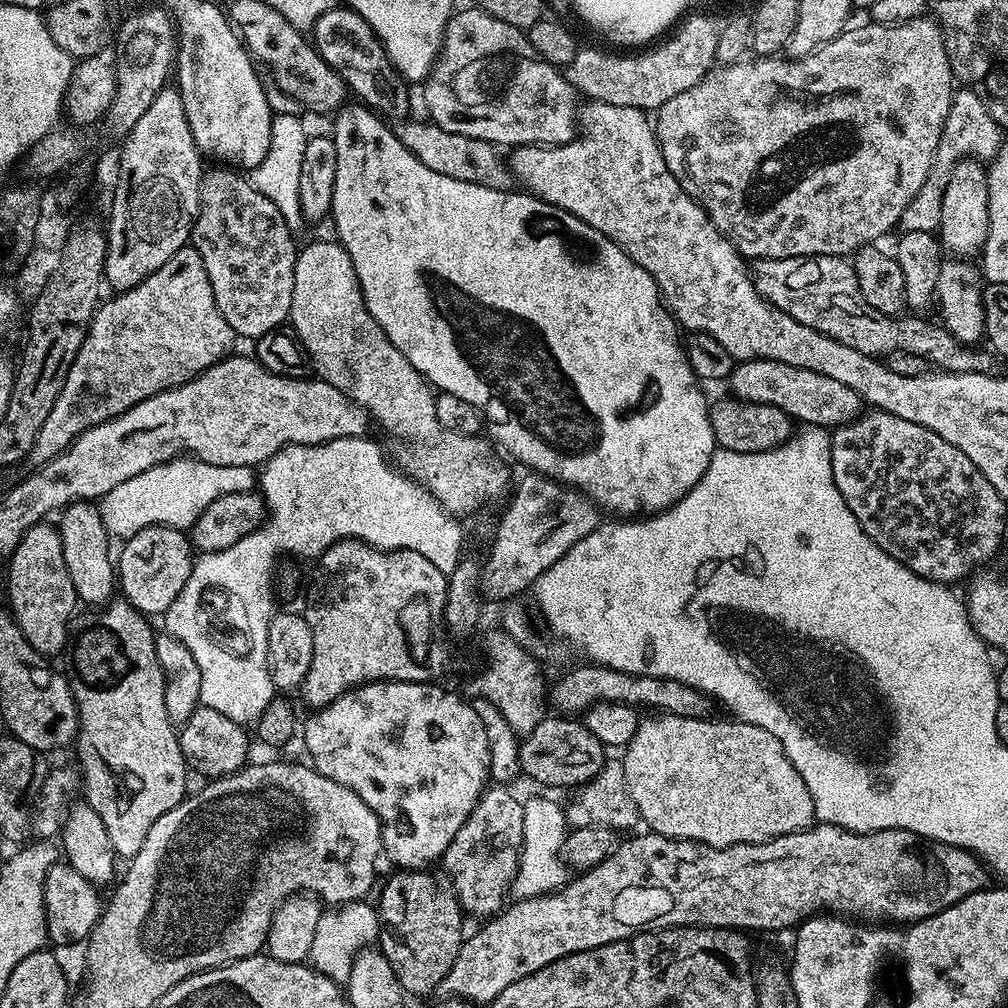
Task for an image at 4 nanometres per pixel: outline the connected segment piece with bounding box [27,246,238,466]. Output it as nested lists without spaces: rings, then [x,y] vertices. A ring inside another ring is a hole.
[[[191,246],[180,248],[178,254],[166,262],[166,266],[154,270],[154,274],[147,276],[138,286],[113,297],[113,300],[105,299],[97,308],[86,338],[66,374],[58,402],[54,402],[54,410],[50,410],[46,422],[42,422],[42,430],[38,430],[38,438],[27,458],[29,465],[39,466],[50,462],[65,452],[78,434],[112,420],[130,410],[130,406],[162,390],[190,382],[210,366],[225,359],[238,343],[236,332],[230,322],[222,318],[214,302],[214,290],[210,286],[210,274],[206,274],[206,266],[202,266],[202,254],[198,254],[198,250]]]

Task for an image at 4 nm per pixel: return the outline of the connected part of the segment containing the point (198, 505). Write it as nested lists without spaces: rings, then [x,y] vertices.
[[[177,458],[156,464],[132,480],[114,486],[110,494],[101,496],[98,507],[102,522],[113,537],[127,538],[138,530],[155,524],[181,530],[191,529],[192,523],[222,494],[250,492],[254,488],[253,469],[246,466],[214,466],[195,458]]]

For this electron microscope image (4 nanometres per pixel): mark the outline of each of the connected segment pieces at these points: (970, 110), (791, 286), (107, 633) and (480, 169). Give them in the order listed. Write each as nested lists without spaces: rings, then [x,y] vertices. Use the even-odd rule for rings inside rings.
[[[965,90],[957,91],[954,96],[952,111],[949,112],[944,123],[944,135],[940,145],[936,148],[936,157],[932,163],[930,174],[918,190],[918,194],[906,208],[902,210],[902,216],[898,225],[901,233],[905,232],[930,232],[935,233],[940,227],[940,215],[942,214],[942,194],[946,190],[946,182],[950,178],[950,170],[959,160],[968,157],[991,157],[999,149],[1002,143],[1002,129],[1000,123],[986,110],[986,101],[977,92]]]
[[[818,255],[755,259],[750,271],[755,288],[773,308],[790,314],[800,325],[810,326],[858,353],[884,358],[902,350],[906,354],[918,355],[941,371],[952,373],[989,373],[993,369],[994,358],[989,351],[984,352],[982,348],[958,342],[943,325],[934,322],[933,325],[914,317],[917,316],[914,314],[894,317],[875,310],[862,298],[851,268],[851,263],[845,257]],[[846,271],[848,273],[844,274]]]
[[[123,598],[113,599],[97,612],[100,613],[81,630],[72,652],[76,677],[73,675],[70,683],[80,715],[80,731],[76,734],[74,749],[80,759],[78,771],[86,803],[102,818],[102,826],[106,826],[106,834],[110,834],[117,857],[131,858],[142,850],[150,826],[154,826],[166,810],[174,810],[174,806],[184,800],[190,769],[184,762],[177,729],[166,714],[164,675],[156,653],[157,633],[148,625],[151,624],[149,617]]]
[[[403,120],[397,121],[394,126],[396,136],[412,152],[424,166],[435,170],[446,177],[458,178],[459,181],[474,182],[492,189],[510,190],[514,184],[511,168],[508,167],[503,155],[497,152],[497,147],[486,143],[482,139],[470,138],[466,135],[452,134],[442,130],[431,121],[425,120]]]

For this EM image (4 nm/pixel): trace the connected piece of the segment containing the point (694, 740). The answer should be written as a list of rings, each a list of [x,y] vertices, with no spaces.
[[[667,714],[649,716],[652,716],[649,720],[641,719],[637,723],[634,738],[630,738],[630,742],[623,749],[622,763],[624,781],[630,790],[630,798],[634,798],[641,821],[645,825],[648,823],[647,827],[651,831],[675,840],[693,840],[706,846],[729,848],[735,844],[761,844],[767,840],[801,832],[804,828],[812,827],[816,820],[816,811],[814,810],[814,802],[810,798],[810,790],[806,790],[806,782],[802,782],[802,774],[798,774],[798,770],[794,770],[790,758],[786,758],[786,754],[782,750],[782,742],[778,742],[778,738],[774,738],[774,734],[770,734],[770,730],[762,730],[762,726],[754,726],[753,724],[741,724],[735,718],[727,718],[728,720],[716,720],[717,718],[691,720],[690,718]]]

